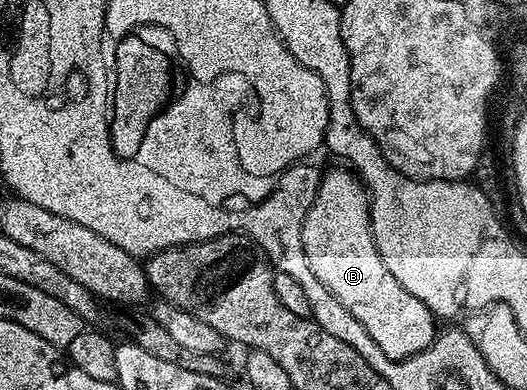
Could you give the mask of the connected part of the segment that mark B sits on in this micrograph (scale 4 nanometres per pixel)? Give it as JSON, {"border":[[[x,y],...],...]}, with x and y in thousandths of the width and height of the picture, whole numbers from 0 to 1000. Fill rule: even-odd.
{"border":[[[651,423],[611,441],[602,505],[571,577],[571,628],[594,710],[693,833],[723,905],[742,921],[774,921],[825,877],[829,813],[723,669],[704,595],[700,492],[687,459]]]}

